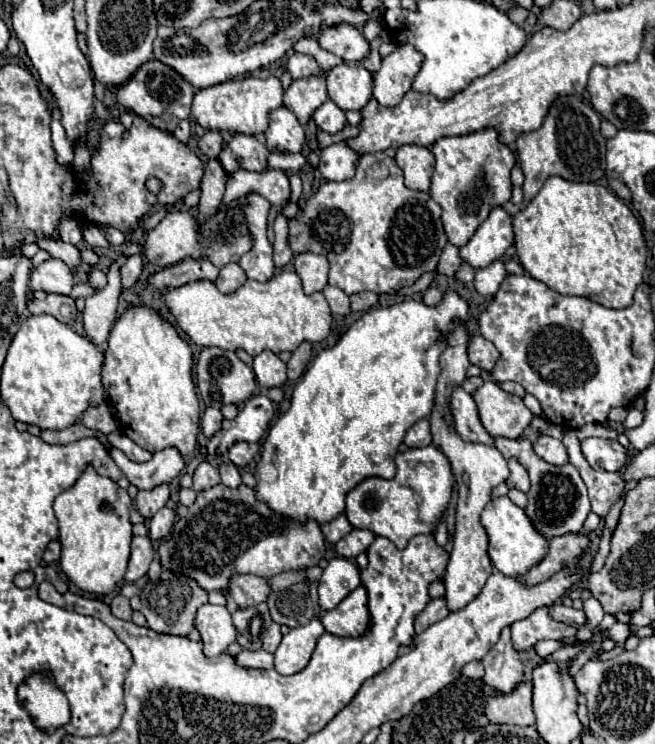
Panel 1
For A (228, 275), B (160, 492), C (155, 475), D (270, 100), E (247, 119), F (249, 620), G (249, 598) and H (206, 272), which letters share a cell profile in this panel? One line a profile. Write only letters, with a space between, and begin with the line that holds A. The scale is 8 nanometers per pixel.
A
B
C
D E
F
G
H

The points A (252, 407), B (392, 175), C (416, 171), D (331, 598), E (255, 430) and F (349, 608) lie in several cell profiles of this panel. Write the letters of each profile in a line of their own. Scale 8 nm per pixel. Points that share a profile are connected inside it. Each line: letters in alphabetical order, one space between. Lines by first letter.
A E
B
C
D
F

